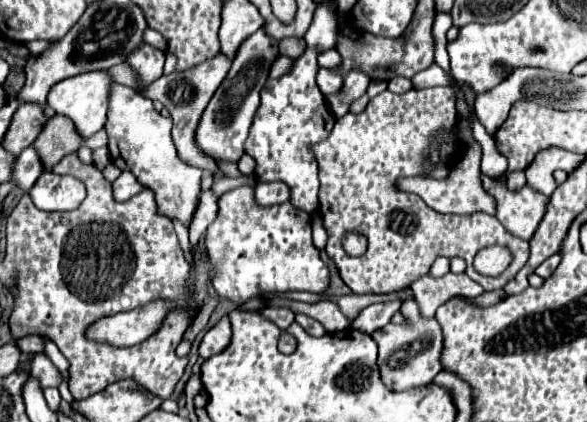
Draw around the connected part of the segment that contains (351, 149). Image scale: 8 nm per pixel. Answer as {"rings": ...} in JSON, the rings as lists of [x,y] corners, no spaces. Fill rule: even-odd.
{"rings":[[[435,87],[435,89],[411,89],[403,95],[385,90],[381,95],[373,97],[367,109],[359,115],[347,113],[339,119],[331,131],[331,135],[317,143],[315,157],[319,163],[319,203],[323,207],[323,223],[329,235],[327,253],[331,261],[337,265],[341,279],[353,293],[391,293],[397,289],[409,287],[415,279],[429,273],[433,261],[437,257],[461,257],[467,263],[467,275],[481,283],[485,289],[503,289],[528,261],[529,242],[510,235],[497,223],[495,217],[487,213],[475,215],[441,215],[431,211],[417,195],[401,193],[395,189],[395,181],[399,177],[425,177],[427,165],[427,149],[431,137],[439,129],[451,129],[457,123],[457,109],[455,109],[455,89],[451,87]],[[345,233],[359,233],[367,239],[367,251],[361,257],[351,257],[345,253],[341,239]],[[487,245],[507,246],[513,255],[511,265],[503,275],[485,277],[473,269],[473,257],[479,249]]]}

